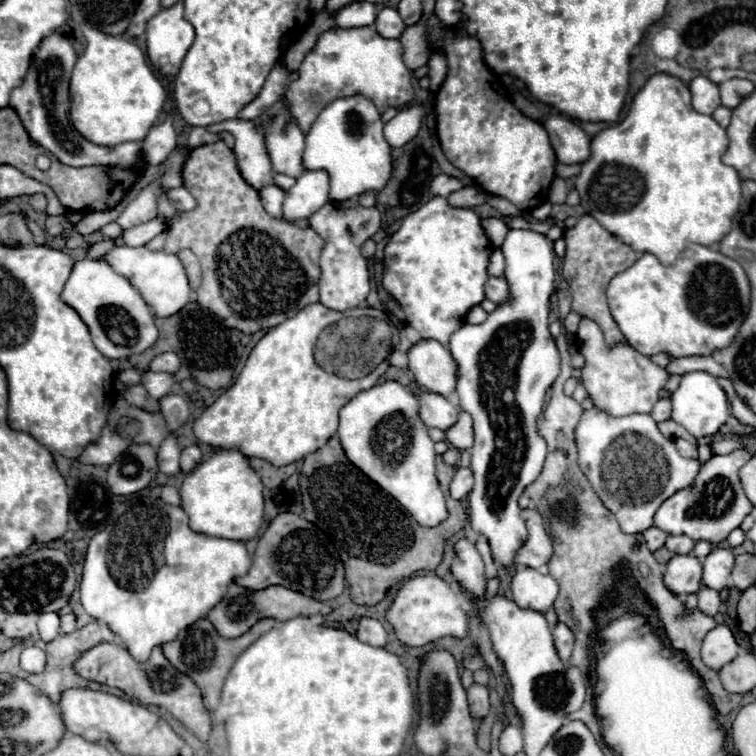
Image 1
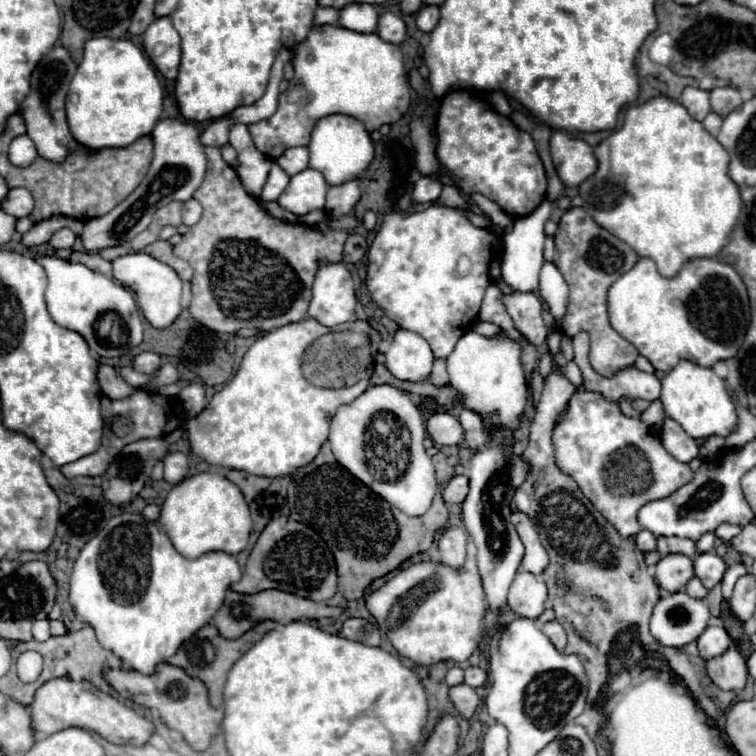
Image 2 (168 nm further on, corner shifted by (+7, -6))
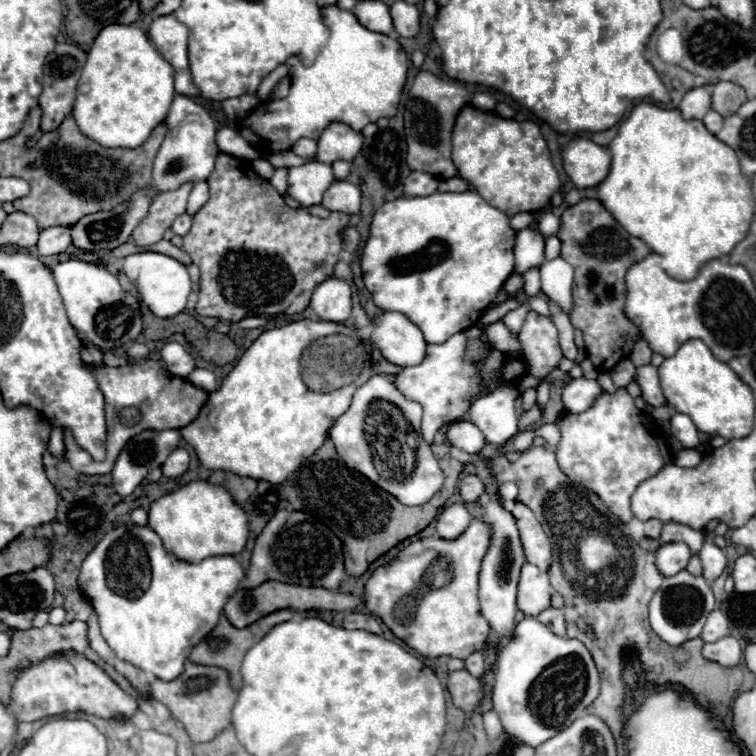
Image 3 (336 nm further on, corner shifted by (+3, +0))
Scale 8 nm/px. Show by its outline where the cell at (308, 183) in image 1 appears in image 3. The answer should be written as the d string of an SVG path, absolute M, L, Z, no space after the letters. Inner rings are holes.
M310 160L302 166L288 168L288 196L302 206L320 204L324 192L332 182L332 166L322 164L318 160Z

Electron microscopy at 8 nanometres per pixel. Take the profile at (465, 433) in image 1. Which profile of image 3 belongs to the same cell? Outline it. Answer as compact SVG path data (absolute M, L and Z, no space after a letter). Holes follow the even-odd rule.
M512 386L500 388L492 394L480 396L470 408L470 420L494 446L508 442L516 434L514 392L516 388Z

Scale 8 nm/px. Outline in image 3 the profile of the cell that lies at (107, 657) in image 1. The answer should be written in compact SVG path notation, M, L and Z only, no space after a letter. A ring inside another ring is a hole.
M186 662L186 670L172 682L154 680L150 692L154 700L164 702L172 710L174 718L182 722L194 742L210 742L230 724L230 712L238 696L238 692L230 686L230 678L224 668L202 666L194 662Z

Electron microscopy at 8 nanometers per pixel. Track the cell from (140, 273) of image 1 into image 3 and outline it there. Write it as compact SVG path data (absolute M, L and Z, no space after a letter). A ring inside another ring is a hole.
M140 252L140 254L132 254L124 258L122 270L138 286L142 300L148 304L148 308L156 316L170 318L170 316L180 314L186 308L186 300L190 294L190 276L182 262L158 252Z

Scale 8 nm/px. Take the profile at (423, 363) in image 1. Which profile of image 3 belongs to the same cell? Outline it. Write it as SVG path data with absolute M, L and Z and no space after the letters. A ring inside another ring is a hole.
M382 312L376 316L370 340L396 366L420 364L426 354L426 340L420 328L400 312Z

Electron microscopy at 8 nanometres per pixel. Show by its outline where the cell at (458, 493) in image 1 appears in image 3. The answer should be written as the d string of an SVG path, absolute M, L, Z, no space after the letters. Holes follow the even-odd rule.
M468 474L460 480L460 494L462 494L464 502L476 502L482 492L484 492L484 484L480 482L478 476Z

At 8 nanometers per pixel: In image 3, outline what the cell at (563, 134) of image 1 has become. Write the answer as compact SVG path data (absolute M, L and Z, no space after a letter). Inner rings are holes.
M588 138L572 140L564 150L564 170L576 188L596 188L610 170L610 152Z

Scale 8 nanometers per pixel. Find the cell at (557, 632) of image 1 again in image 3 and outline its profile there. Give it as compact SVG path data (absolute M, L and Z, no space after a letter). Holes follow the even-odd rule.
M546 608L538 614L538 620L542 624L546 624L554 634L558 636L566 636L566 622L564 622L564 614L560 608Z

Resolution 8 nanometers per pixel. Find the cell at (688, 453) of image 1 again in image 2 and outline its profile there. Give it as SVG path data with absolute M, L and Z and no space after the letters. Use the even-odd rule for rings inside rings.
M672 418L664 420L662 426L662 444L664 448L678 460L678 462L690 462L698 456L698 444L694 438L690 438L678 422Z

